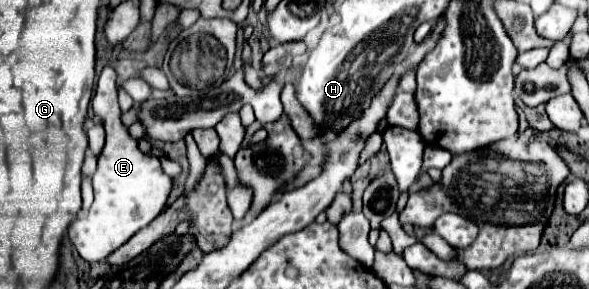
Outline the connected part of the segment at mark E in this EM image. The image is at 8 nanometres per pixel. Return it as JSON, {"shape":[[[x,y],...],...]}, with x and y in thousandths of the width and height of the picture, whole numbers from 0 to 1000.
{"shape":[[[180,228],[166,270],[156,339],[156,381],[173,401],[180,443],[180,498],[166,547],[166,588],[156,609],[160,699],[146,747],[126,761],[115,789],[115,824],[146,907],[170,907],[211,837],[217,837],[234,796],[251,782],[282,713],[292,657],[292,616],[278,602],[272,547],[238,526],[234,484],[221,478],[214,436],[204,422],[197,249]]]}

